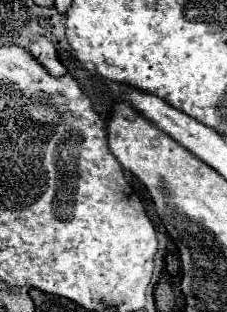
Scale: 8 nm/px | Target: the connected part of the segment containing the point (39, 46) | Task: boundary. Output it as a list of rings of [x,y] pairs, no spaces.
[[[37,36],[37,38],[31,42],[29,52],[49,70],[49,74],[53,74],[53,76],[63,76],[63,74],[65,74],[65,68],[63,68],[63,64],[59,62],[57,52],[55,52],[55,46],[51,44],[49,38]]]

